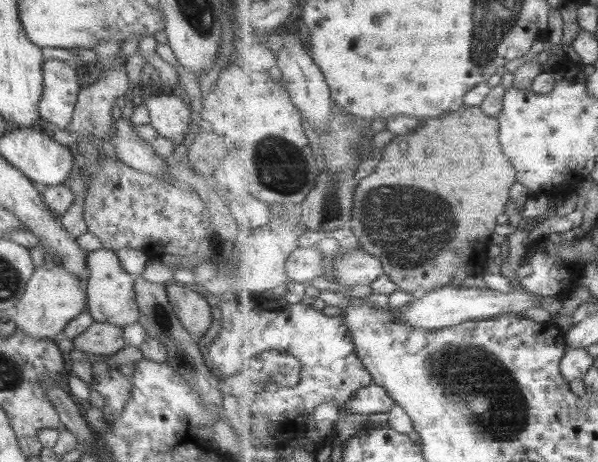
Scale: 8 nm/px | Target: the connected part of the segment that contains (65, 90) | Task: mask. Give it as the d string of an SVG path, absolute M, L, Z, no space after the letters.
M57 59L42 63L42 90L38 99L38 115L58 129L68 127L75 100L80 90L80 79L74 66Z

